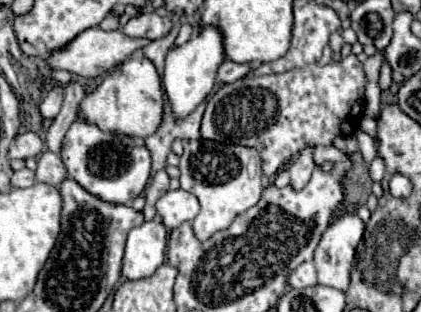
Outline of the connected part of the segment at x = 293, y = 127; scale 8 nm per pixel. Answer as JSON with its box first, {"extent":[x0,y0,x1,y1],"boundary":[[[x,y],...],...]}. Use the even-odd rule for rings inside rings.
{"extent":[200,53,368,177],"boundary":[[[354,53],[344,57],[338,63],[332,65],[318,65],[314,61],[304,63],[302,67],[294,67],[284,73],[272,73],[272,75],[260,75],[260,77],[242,77],[230,85],[218,87],[218,91],[208,99],[206,111],[202,117],[202,127],[200,135],[206,141],[216,141],[216,143],[238,143],[244,147],[254,147],[264,165],[262,171],[266,177],[272,177],[278,173],[278,169],[288,163],[294,155],[298,155],[306,147],[316,147],[316,145],[332,145],[332,141],[338,135],[350,135],[364,111],[364,87],[368,79],[364,73],[362,63]]]}

